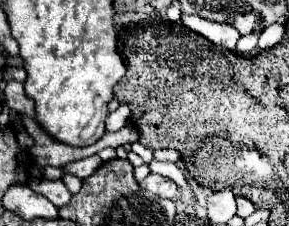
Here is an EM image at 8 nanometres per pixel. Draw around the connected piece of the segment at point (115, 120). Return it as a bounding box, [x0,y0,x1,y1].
[105,104,131,132]

